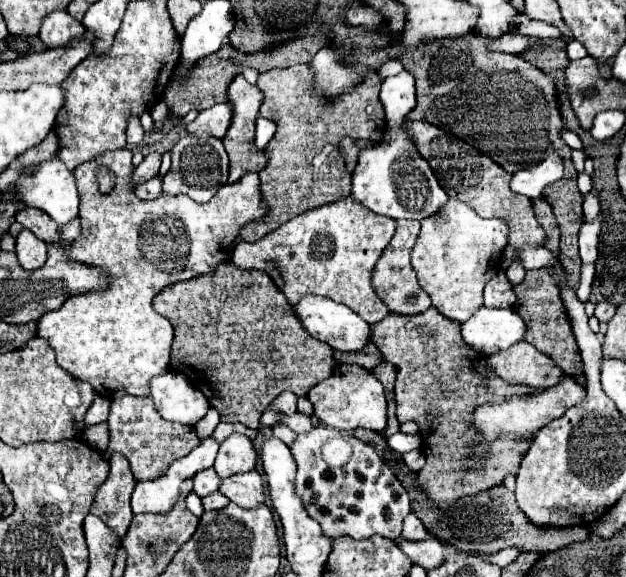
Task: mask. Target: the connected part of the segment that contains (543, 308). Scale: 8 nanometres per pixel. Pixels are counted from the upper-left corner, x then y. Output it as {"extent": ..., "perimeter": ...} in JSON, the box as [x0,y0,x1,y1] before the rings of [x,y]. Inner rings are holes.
{"extent":[514,269,582,375],"perimeter":[[[536,269],[536,271],[526,271],[526,279],[514,287],[516,293],[516,303],[514,309],[516,313],[524,319],[526,323],[526,335],[524,341],[532,343],[534,347],[538,347],[542,353],[550,355],[556,365],[560,365],[564,369],[566,375],[576,373],[578,367],[582,367],[582,357],[576,345],[576,339],[572,335],[572,327],[570,321],[564,313],[564,303],[560,299],[560,289],[558,289],[558,277],[552,269]],[[568,353],[568,355],[564,355]]]}

